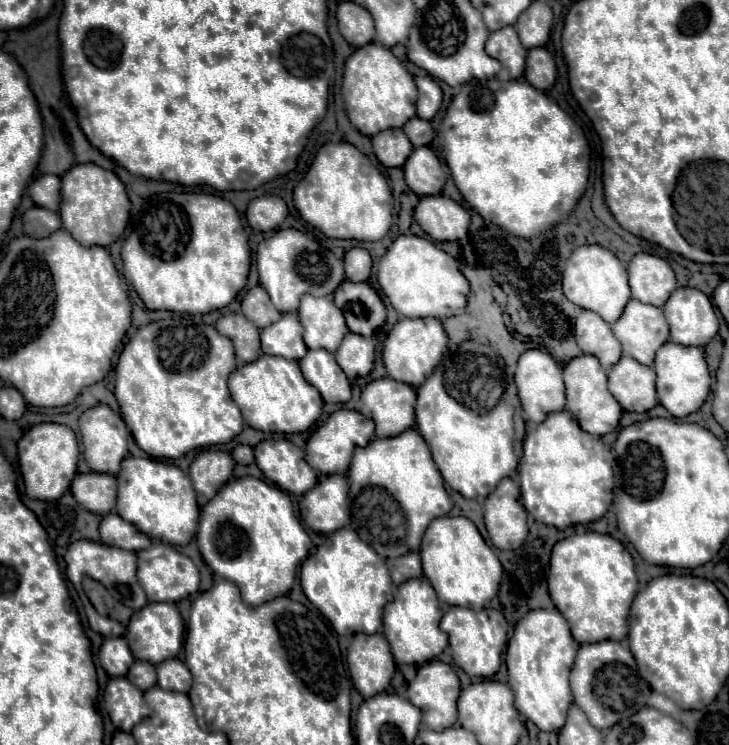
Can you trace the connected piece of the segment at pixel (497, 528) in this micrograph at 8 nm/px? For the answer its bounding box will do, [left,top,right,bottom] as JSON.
[485,478,527,550]

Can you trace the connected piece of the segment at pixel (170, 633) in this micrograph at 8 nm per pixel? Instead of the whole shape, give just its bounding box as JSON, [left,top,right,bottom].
[127,604,185,664]

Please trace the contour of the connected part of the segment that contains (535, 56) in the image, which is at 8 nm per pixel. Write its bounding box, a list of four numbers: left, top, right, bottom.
[525,48,557,90]

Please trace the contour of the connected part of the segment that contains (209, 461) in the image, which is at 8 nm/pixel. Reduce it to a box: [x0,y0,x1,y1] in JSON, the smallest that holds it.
[189,450,235,506]

